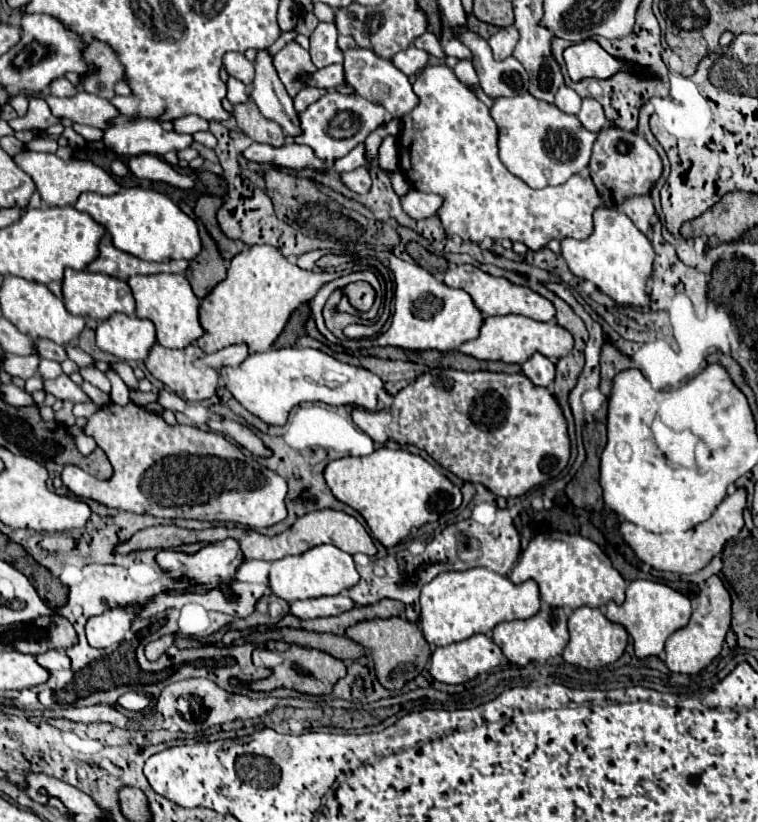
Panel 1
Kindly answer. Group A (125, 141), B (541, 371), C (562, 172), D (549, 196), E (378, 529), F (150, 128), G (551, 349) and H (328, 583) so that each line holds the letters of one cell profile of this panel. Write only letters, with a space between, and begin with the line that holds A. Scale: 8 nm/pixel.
A F
B
C
D
E
G
H

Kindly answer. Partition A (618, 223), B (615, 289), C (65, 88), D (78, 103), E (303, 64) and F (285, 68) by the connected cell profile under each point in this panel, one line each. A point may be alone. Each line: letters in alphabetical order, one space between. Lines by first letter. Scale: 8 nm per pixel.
A B
C
D
E F

